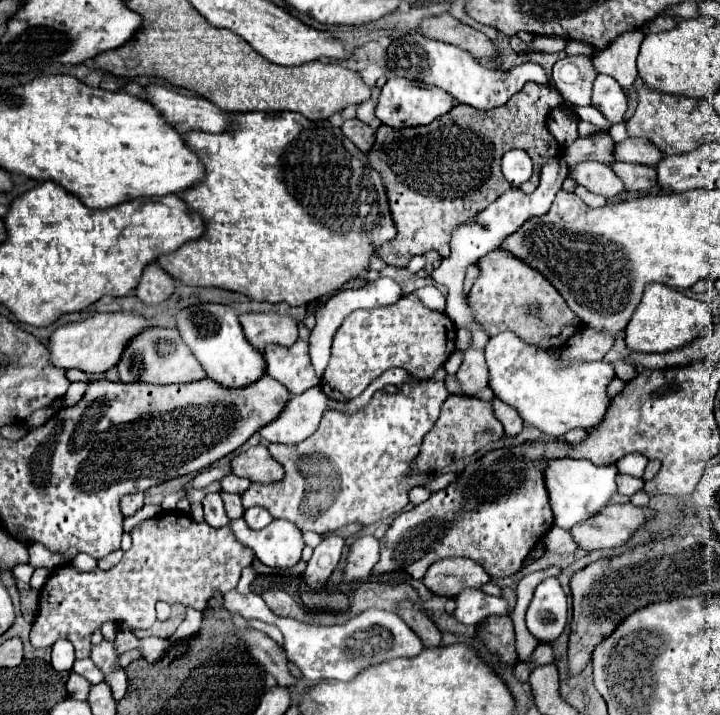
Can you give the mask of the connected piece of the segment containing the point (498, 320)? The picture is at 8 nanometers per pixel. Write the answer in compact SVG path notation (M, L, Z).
M492 251L478 261L480 275L468 295L468 303L476 321L488 335L514 331L524 341L542 345L546 349L562 349L566 341L584 327L582 319L570 311L562 295L536 269L524 265L506 251Z

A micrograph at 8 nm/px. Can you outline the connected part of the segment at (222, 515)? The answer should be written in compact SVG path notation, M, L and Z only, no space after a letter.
M218 493L206 495L202 505L204 505L204 519L210 527L224 527L228 523L228 515L224 511L224 503Z

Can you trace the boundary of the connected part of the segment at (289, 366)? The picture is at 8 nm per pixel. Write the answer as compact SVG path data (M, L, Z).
M298 339L290 347L268 345L264 349L266 373L272 379L280 381L290 391L290 395L300 395L318 381L310 363L310 355L304 351L304 345L308 343Z

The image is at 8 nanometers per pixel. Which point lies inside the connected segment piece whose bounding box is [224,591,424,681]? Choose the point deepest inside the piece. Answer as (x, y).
(339, 652)

